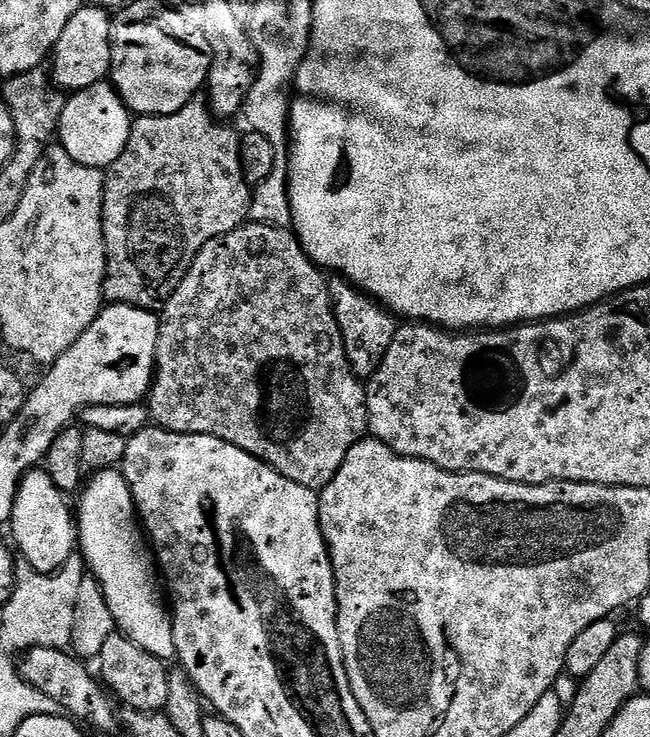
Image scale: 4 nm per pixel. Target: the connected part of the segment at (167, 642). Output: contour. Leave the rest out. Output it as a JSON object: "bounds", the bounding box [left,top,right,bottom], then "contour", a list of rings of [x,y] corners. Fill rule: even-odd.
{"bounds":[78,468,175,662],"contour":[[[108,468],[95,473],[83,485],[78,499],[78,548],[87,571],[102,586],[117,629],[128,636],[130,642],[142,646],[146,654],[154,654],[165,662],[175,661],[172,612],[164,609],[166,596],[158,575],[158,564],[145,533],[138,530],[136,503],[123,471]]]}

